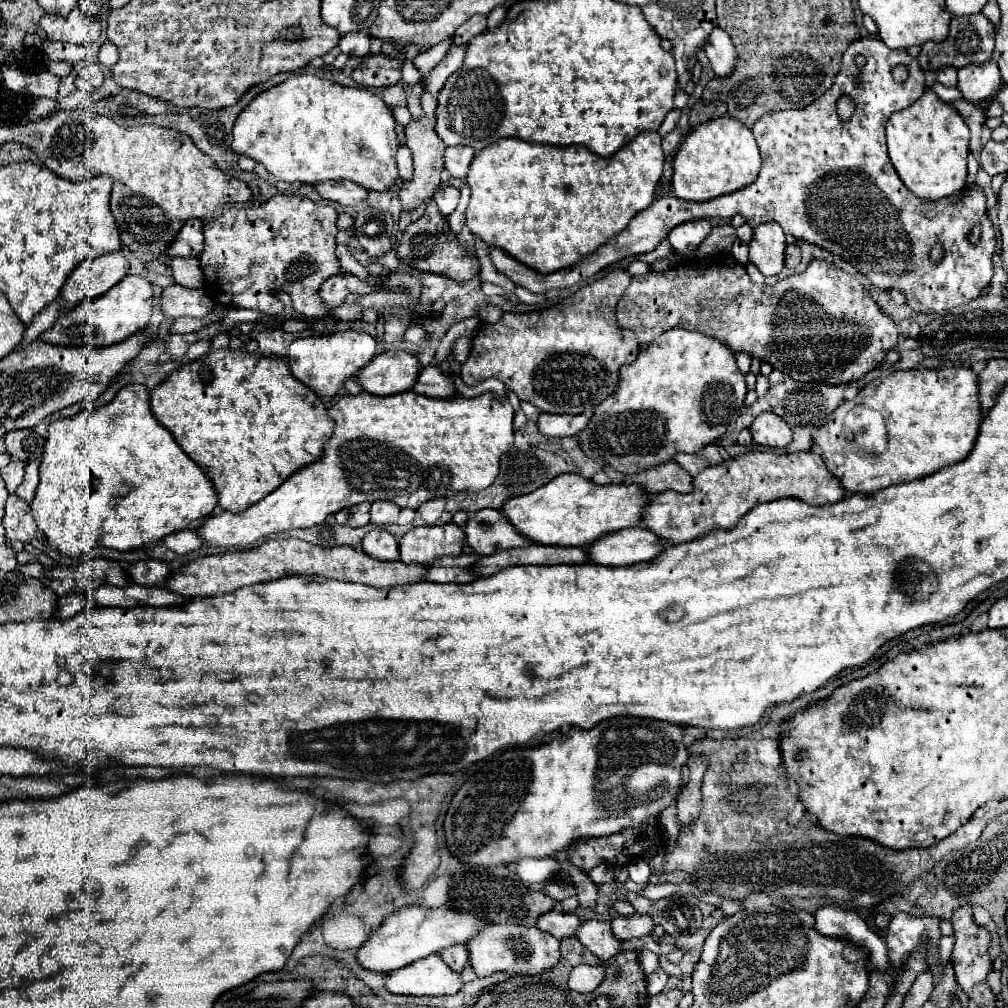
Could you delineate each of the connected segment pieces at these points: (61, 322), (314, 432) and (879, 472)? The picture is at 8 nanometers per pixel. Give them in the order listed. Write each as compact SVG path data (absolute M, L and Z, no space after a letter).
M124 276L112 290L102 294L100 298L86 300L78 304L72 312L62 314L50 330L46 330L40 338L48 344L58 346L110 346L138 334L152 316L154 290L152 284L144 276Z
M222 348L222 350L212 350L206 356L186 362L182 366L178 366L162 384L158 384L152 392L150 392L150 410L154 414L154 418L166 426L174 440L178 442L178 446L210 476L216 492L218 492L218 502L222 510L228 512L242 512L246 510L250 504L256 504L258 500L262 500L264 496L268 496L270 492L274 492L288 476L292 476L294 472L298 472L300 468L316 462L322 456L322 446L324 442L332 436L334 432L334 422L328 418L326 408L322 404L322 400L308 388L304 386L300 380L296 380L288 368L288 364L278 358L278 356L264 356L264 354L254 354L254 352L244 352L244 350L230 350L230 348Z
M948 366L938 370L896 370L874 378L866 384L856 402L864 402L884 418L884 450L880 454L856 454L856 450L836 450L828 442L826 426L812 432L812 442L822 450L822 458L830 474L850 492L872 494L880 488L928 476L942 466L964 460L976 440L982 422L978 404L976 374L964 366Z

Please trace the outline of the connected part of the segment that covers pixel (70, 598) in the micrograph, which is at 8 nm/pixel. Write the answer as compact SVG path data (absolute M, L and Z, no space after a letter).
M68 595L58 598L57 612L61 619L71 618L82 611L85 606L84 598L80 595Z

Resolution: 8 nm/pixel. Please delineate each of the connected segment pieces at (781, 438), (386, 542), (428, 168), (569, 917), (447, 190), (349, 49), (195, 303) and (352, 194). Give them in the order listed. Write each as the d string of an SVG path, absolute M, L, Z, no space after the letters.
M764 412L760 414L752 426L750 426L752 438L756 444L762 446L772 446L772 448L784 448L792 442L792 430L788 428L788 424L772 414L772 412Z
M372 530L364 536L362 540L362 552L366 552L368 556L376 558L376 560L384 560L384 562L392 562L398 560L398 542L392 534L388 534L386 530Z
M422 92L420 96L422 100L422 110L424 116L420 120L410 120L410 124L406 126L406 146L412 150L414 156L414 174L410 180L402 180L400 186L400 202L402 202L402 210L412 212L416 210L426 198L430 198L438 188L440 188L440 174L444 170L444 148L446 144L438 138L436 134L436 104L438 98L434 98L434 94L430 92Z
M550 910L550 912L542 914L542 916L536 920L536 926L538 926L542 932L548 932L548 934L552 934L554 938L562 940L562 938L566 938L566 936L574 936L576 926L580 926L580 918L574 916L574 914L560 912L560 910Z
M450 184L442 186L442 188L434 194L434 202L438 204L438 208L440 208L440 212L442 212L444 216L450 216L450 214L456 210L458 198L460 198L458 188L454 188L454 186L450 186Z
M346 34L340 36L340 50L348 56L366 56L370 52L370 36L368 34Z
M168 286L164 288L162 296L160 296L160 304L162 304L162 312L170 318L182 318L182 316L206 316L212 308L214 308L214 300L208 298L204 288L184 288L184 286Z
M336 180L336 182L320 182L314 184L316 192L330 202L336 202L340 206L360 206L366 200L368 190L360 190L360 186L354 186L354 182L348 180Z

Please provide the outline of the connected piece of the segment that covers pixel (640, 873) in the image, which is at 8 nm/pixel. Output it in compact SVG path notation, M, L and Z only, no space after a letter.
M636 858L628 864L628 872L630 872L630 880L634 880L638 886L648 886L648 878L650 878L650 866Z

